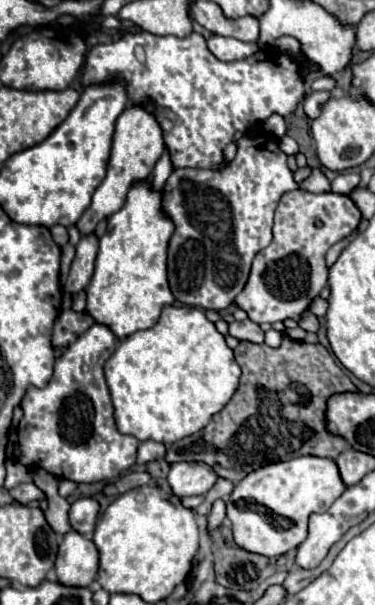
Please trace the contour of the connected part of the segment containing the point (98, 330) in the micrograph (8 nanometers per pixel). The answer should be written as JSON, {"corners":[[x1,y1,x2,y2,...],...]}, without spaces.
{"corners":[[94,323,88,331,84,331,76,339,76,343,66,347,62,357,54,365,54,375,52,375,50,383,44,389,30,387,26,391,26,397,22,399,24,417,18,425,20,449,22,449,20,463,30,465,30,467,42,467,48,473,52,473,60,479,70,479,74,483,112,481,136,463,138,439,132,435,118,433,116,423,114,423,110,393,108,393,106,381,104,381,104,363,114,353,116,345,118,345,118,339,110,331,110,327]]}

